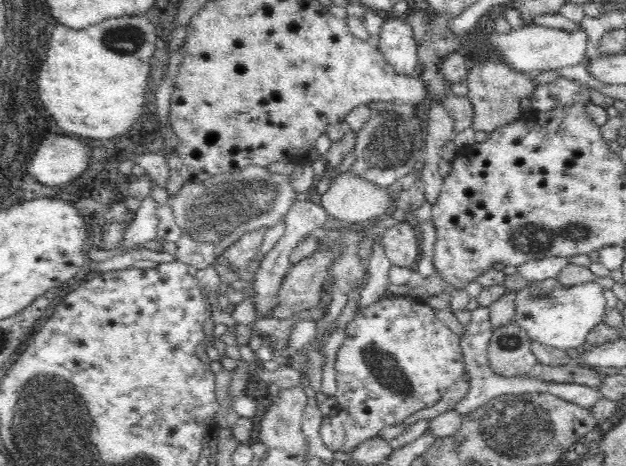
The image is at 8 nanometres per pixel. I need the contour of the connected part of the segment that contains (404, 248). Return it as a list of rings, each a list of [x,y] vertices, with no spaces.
[[[406,222],[386,230],[381,244],[392,265],[411,268],[418,261],[421,249],[418,248],[415,229]]]

